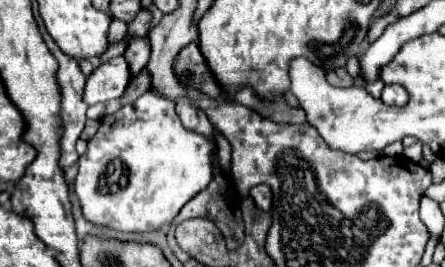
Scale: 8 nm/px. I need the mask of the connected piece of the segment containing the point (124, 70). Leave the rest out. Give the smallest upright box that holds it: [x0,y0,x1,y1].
[83,57,129,105]

